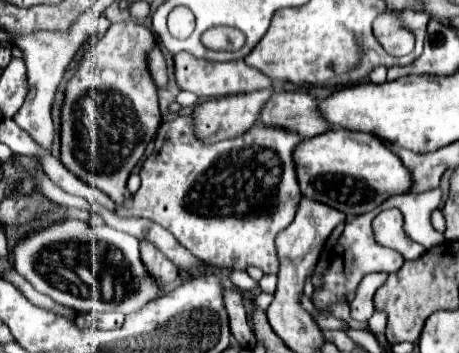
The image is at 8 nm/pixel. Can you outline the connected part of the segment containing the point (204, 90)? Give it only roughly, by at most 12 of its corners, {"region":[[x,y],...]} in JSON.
{"region":[[176,58],[180,90],[226,96],[272,80],[244,60]]}

